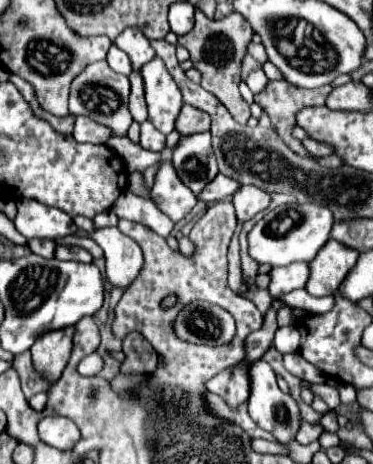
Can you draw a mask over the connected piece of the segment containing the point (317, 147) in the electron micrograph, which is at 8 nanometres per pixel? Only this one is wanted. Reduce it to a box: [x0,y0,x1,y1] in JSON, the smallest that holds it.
[302,139,334,157]

